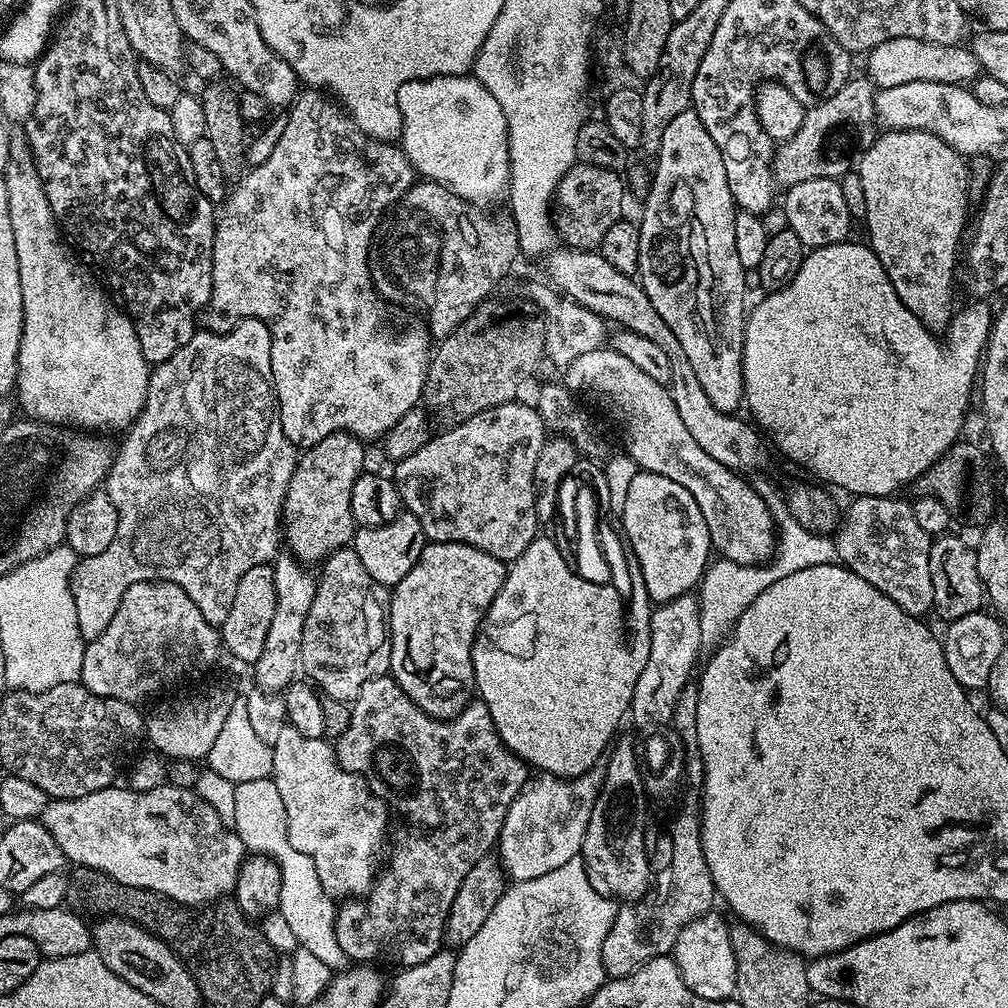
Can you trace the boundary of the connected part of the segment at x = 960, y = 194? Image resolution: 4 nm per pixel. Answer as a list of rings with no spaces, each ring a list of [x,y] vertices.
[[[894,129],[884,130],[876,137],[876,141],[869,148],[863,149],[858,156],[858,168],[860,164],[860,192],[864,195],[864,224],[868,227],[866,243],[872,249],[873,254],[882,262],[882,270],[886,270],[886,278],[890,278],[890,286],[894,286],[894,294],[920,319],[934,334],[940,334],[952,323],[954,307],[952,308],[952,279],[956,276],[956,251],[960,248],[960,235],[964,232],[964,223],[968,220],[968,200],[970,201],[970,167],[969,161],[963,155],[947,145],[934,133],[922,129]]]

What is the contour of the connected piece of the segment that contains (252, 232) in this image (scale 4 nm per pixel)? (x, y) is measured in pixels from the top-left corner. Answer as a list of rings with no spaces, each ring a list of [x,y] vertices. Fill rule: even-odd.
[[[304,90],[297,95],[287,109],[288,121],[280,132],[280,137],[272,144],[268,157],[257,168],[249,167],[239,180],[236,188],[227,193],[222,205],[222,215],[216,222],[214,234],[214,250],[212,251],[212,297],[208,299],[206,324],[209,332],[228,332],[233,326],[247,318],[261,320],[270,330],[270,366],[272,367],[272,385],[276,391],[276,403],[280,405],[280,421],[286,438],[300,450],[312,448],[322,438],[335,432],[348,432],[362,441],[379,441],[405,416],[411,408],[421,403],[424,395],[424,383],[428,377],[428,361],[434,351],[430,333],[423,324],[399,326],[392,322],[396,316],[395,307],[377,292],[369,271],[369,253],[374,244],[374,235],[379,227],[380,219],[391,209],[406,190],[410,190],[418,173],[409,162],[400,146],[392,142],[376,140],[365,132],[357,130],[342,111],[335,99],[329,98],[320,90]]]

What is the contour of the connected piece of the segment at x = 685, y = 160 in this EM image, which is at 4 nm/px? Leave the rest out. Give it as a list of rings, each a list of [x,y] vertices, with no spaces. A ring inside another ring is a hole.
[[[687,110],[678,114],[662,134],[662,142],[659,152],[654,156],[656,161],[656,173],[653,171],[650,176],[650,183],[646,191],[644,200],[644,213],[638,219],[640,237],[638,238],[638,281],[644,288],[647,298],[653,303],[654,308],[662,316],[666,325],[677,335],[678,341],[682,342],[682,347],[686,350],[686,355],[690,358],[690,363],[694,366],[694,373],[697,374],[698,381],[702,384],[706,397],[713,403],[713,406],[720,412],[735,413],[736,407],[745,403],[744,398],[744,325],[746,323],[746,307],[744,308],[744,276],[746,269],[742,262],[738,262],[738,250],[734,250],[734,222],[738,211],[736,203],[732,201],[730,186],[726,182],[726,166],[722,162],[722,154],[718,146],[714,146],[714,138],[702,126],[698,114]]]

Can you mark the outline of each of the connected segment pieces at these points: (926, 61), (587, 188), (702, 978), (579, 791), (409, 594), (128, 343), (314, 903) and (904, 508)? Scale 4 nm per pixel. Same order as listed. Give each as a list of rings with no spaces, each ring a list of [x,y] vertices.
[[[914,38],[887,39],[872,48],[866,59],[867,77],[879,89],[914,81],[962,84],[975,81],[983,71],[977,56],[969,47],[960,44],[934,44]]]
[[[579,162],[564,175],[554,197],[554,227],[557,237],[565,240],[563,243],[569,249],[599,249],[602,238],[606,238],[606,230],[610,230],[610,226],[625,215],[626,184],[620,179],[621,173]]]
[[[713,910],[684,926],[675,940],[672,957],[679,966],[683,981],[694,994],[706,1001],[728,1000],[735,995],[737,963],[730,945],[729,927],[729,923]]]
[[[593,770],[571,778],[536,774],[524,783],[506,814],[498,841],[500,867],[504,869],[505,877],[509,881],[542,878],[542,874],[550,874],[550,870],[558,870],[558,866],[570,862],[570,858],[581,855],[587,824],[590,822],[591,811],[594,810],[595,800],[600,794],[603,782],[603,771]]]
[[[428,542],[410,574],[391,589],[388,606],[388,631],[392,641],[390,675],[423,712],[436,720],[452,720],[474,698],[476,675],[472,665],[472,647],[488,607],[504,588],[505,575],[505,561],[474,546]]]
[[[23,135],[11,137],[9,162],[2,172],[2,182],[6,186],[10,226],[14,230],[14,246],[18,254],[18,274],[22,286],[24,329],[16,359],[14,392],[15,395],[20,395],[23,415],[42,424],[71,426],[76,430],[127,429],[144,408],[150,375],[150,365],[142,354],[132,319],[118,307],[117,301],[105,291],[101,281],[96,281],[88,273],[89,265],[84,265],[60,241],[62,229],[50,210],[50,202],[32,161],[32,148]]]
[[[254,778],[254,782],[242,782],[235,785],[231,791],[232,820],[230,816],[230,824],[238,834],[238,838],[242,838],[249,853],[269,856],[280,867],[278,913],[286,920],[300,946],[310,950],[330,969],[343,969],[349,963],[349,959],[338,944],[337,905],[332,897],[327,896],[322,890],[322,882],[318,882],[318,870],[314,870],[314,862],[311,858],[306,854],[298,854],[298,850],[290,846],[286,810],[282,804],[282,794],[278,794],[275,780]]]
[[[895,495],[855,497],[834,532],[836,556],[845,568],[858,574],[858,578],[866,578],[870,586],[882,590],[902,610],[924,618],[927,612],[933,611],[930,550],[934,540],[918,526],[911,503],[896,499],[900,498]]]

